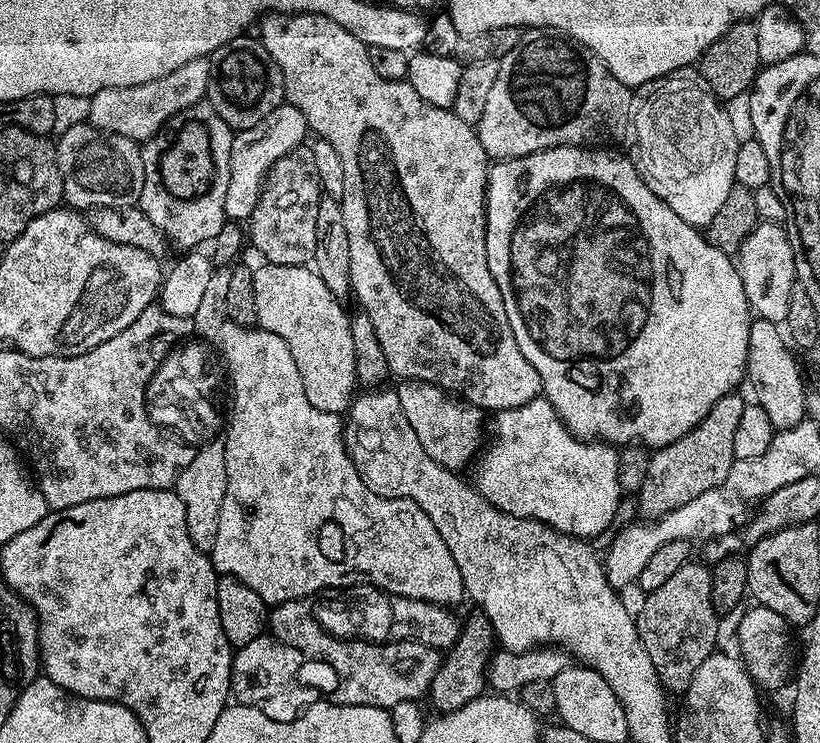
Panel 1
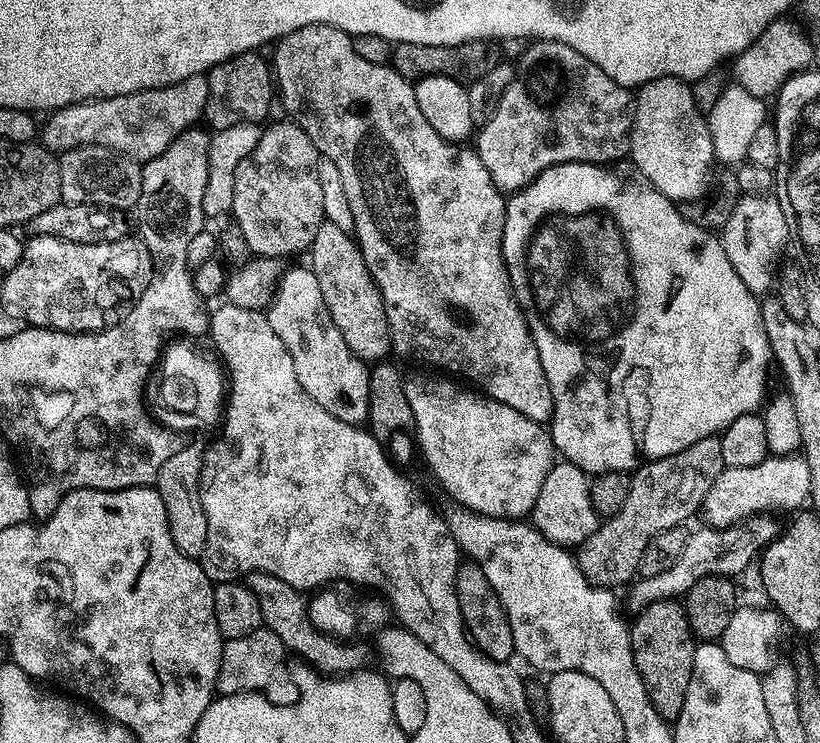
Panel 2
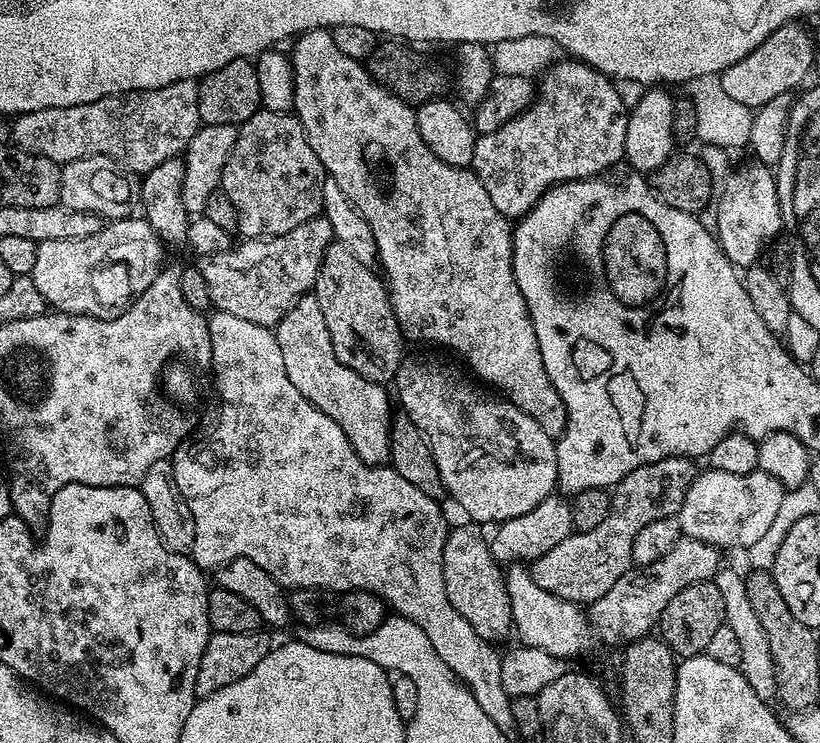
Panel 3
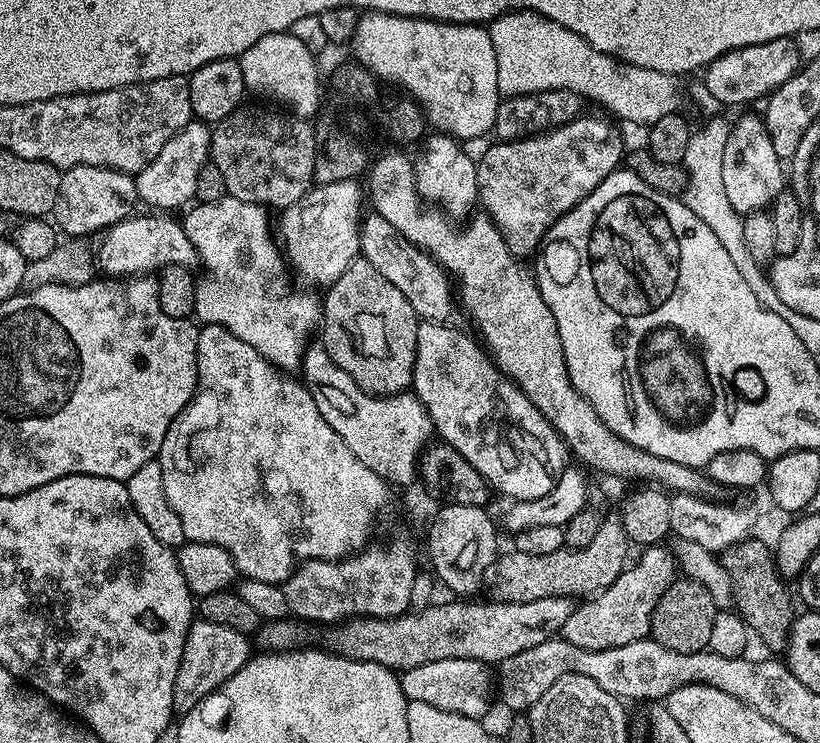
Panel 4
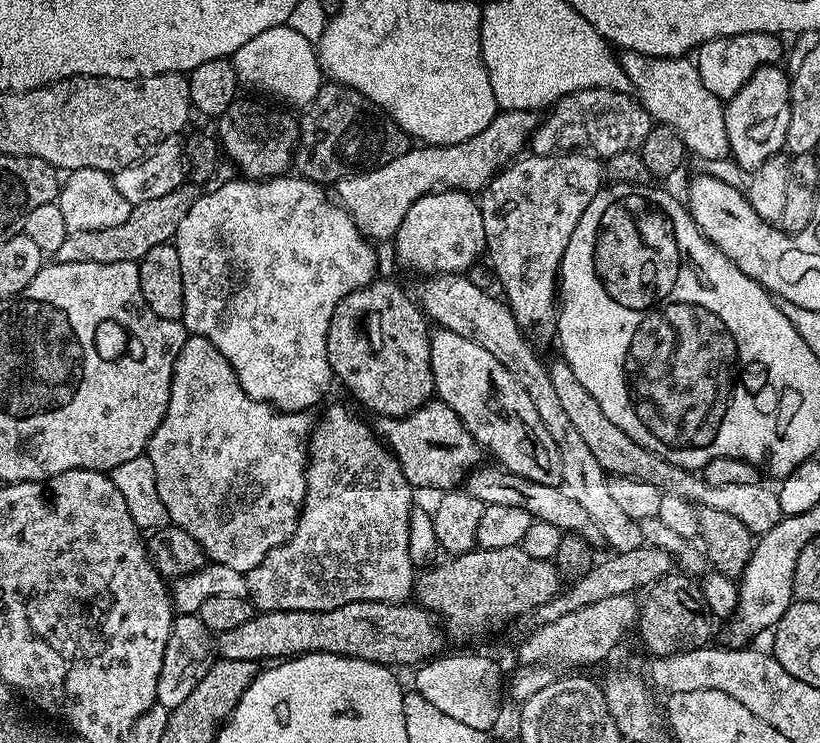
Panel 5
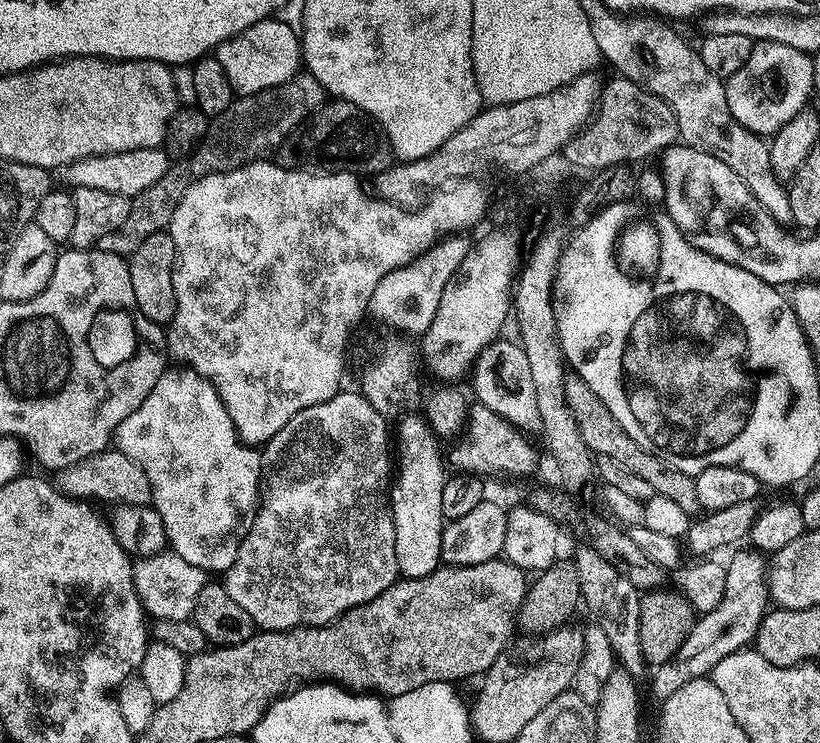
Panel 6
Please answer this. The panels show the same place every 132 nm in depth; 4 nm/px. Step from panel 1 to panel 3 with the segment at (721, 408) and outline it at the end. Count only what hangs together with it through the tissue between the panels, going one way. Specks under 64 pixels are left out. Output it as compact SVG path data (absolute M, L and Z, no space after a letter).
M671 456L638 466L638 470L626 474L626 478L615 485L610 518L589 532L573 531L571 536L562 538L554 550L546 550L546 554L531 561L534 582L555 596L581 606L602 598L602 594L606 594L606 590L610 590L610 586L633 567L634 540L638 538L638 530L642 530L646 522L679 513L686 492L696 481L696 464L697 461L690 456Z

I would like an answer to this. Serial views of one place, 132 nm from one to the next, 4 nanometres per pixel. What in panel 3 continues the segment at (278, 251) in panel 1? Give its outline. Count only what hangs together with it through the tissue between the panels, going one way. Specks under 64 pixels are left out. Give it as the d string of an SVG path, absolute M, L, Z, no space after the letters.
M261 108L239 125L234 149L223 167L220 179L221 191L230 198L238 214L237 231L247 239L263 239L265 236L281 236L308 220L315 219L322 210L321 186L326 173L321 160L314 153L306 138L305 128L293 113L270 111Z

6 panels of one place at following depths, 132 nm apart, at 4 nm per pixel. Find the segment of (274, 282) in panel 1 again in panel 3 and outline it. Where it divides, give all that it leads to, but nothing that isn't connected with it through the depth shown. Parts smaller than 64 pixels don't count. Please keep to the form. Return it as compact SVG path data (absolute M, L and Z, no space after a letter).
M315 295L301 296L297 304L280 319L274 331L278 346L282 349L286 374L290 382L298 386L302 398L306 398L315 408L322 410L322 414L338 422L350 446L354 446L356 453L365 462L373 466L383 465L389 459L394 417L389 389L383 384L375 384L362 378L362 374L338 362L334 346L330 342L330 330L326 330L326 318L322 318L322 310Z

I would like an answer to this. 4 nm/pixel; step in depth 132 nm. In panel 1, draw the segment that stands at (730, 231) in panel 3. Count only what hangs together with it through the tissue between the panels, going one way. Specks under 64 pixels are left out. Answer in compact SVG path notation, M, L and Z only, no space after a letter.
M757 223L746 242L742 242L738 253L738 267L749 309L761 320L783 325L786 306L790 306L790 290L798 283L798 269L787 227L783 223Z

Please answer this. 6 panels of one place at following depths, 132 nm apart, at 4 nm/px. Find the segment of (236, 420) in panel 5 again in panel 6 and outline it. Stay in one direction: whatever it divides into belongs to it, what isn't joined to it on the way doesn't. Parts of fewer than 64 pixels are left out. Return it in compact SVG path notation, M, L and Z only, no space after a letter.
M169 366L164 369L162 378L158 378L154 390L150 390L146 402L142 402L142 406L138 406L138 410L134 410L134 414L130 414L130 418L126 418L126 422L122 422L122 426L118 426L114 444L119 452L126 454L126 458L134 458L134 462L138 462L138 466L142 466L142 470L146 470L146 478L150 478L150 490L152 491L151 507L155 508L156 513L162 518L162 526L166 526L166 536L171 551L178 553L182 558L186 558L186 562L190 562L190 566L198 566L203 572L223 574L227 572L230 566L234 566L234 558L238 558L238 550L248 533L251 532L252 523L256 517L256 509L260 507L262 456L253 445L246 444L240 439L234 422L213 384L202 374L198 374L191 366L176 367L178 368Z

